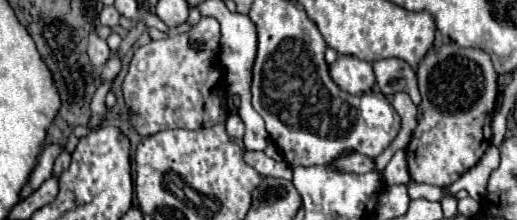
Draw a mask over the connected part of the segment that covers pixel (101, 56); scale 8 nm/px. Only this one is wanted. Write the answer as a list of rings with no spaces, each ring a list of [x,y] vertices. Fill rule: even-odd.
[[[92,30],[92,32],[88,34],[88,56],[90,56],[90,62],[92,62],[96,68],[102,68],[104,62],[110,58],[110,48],[108,48],[106,40],[98,36],[96,30]]]

